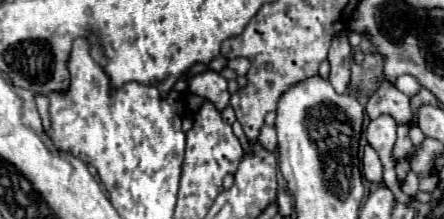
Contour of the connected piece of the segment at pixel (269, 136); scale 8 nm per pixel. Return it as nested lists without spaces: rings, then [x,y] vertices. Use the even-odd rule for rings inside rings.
[[[262,126],[260,136],[258,136],[258,144],[262,148],[266,148],[268,152],[276,152],[276,130],[274,130],[274,126]]]

